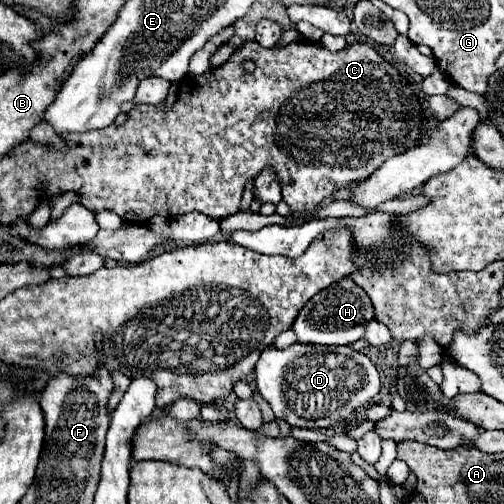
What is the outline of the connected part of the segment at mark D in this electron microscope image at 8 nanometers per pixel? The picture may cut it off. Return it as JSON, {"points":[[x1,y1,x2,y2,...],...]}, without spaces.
{"points":[[295,342,285,350,267,346,261,352,253,374,255,374,257,390,273,408,275,418,285,420,293,428,313,428,313,430,331,428,341,418,369,404,379,394,381,388,379,372,371,364,371,360,365,354,351,350,349,346,317,346,317,344,301,344,301,342]]}

